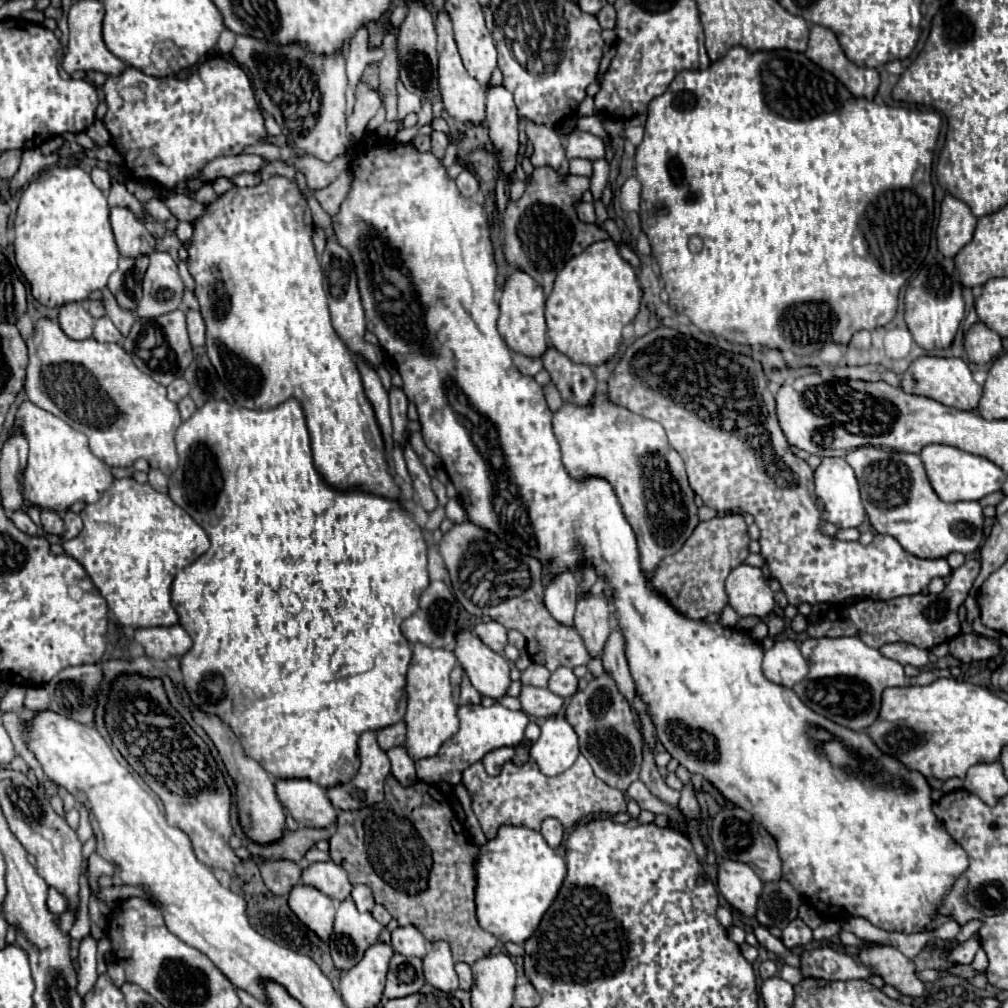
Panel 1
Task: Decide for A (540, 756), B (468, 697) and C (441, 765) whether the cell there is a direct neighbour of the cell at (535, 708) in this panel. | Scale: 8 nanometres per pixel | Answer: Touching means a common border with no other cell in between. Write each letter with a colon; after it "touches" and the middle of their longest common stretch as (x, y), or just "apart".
A: touches (551, 715)
B: apart
C: touches (526, 713)

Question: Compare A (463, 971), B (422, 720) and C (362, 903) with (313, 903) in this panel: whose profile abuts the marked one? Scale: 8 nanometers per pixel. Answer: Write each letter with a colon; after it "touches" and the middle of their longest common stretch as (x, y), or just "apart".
A: apart
B: apart
C: apart

